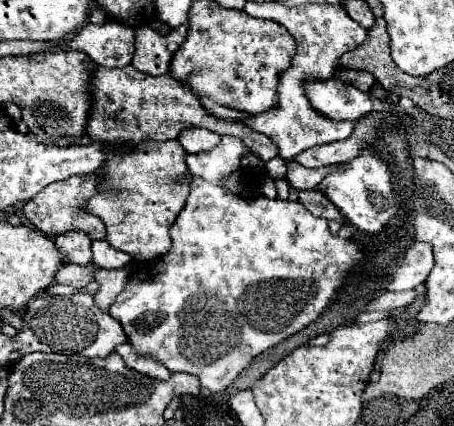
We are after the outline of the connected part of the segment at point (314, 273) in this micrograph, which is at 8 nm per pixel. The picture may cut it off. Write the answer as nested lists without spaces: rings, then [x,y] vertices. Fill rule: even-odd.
[[[223,136],[217,148],[187,154],[193,184],[185,208],[171,226],[171,252],[149,262],[123,288],[115,306],[109,308],[109,314],[119,320],[139,354],[155,356],[171,372],[193,374],[211,394],[223,396],[255,356],[311,324],[337,298],[337,290],[351,270],[357,274],[373,272],[383,276],[384,290],[405,291],[423,284],[433,268],[433,250],[427,242],[403,244],[401,240],[385,244],[383,250],[365,252],[355,240],[333,236],[327,228],[327,220],[309,214],[299,202],[269,200],[265,196],[243,200],[237,194],[229,194],[223,188],[223,180],[239,168],[239,160],[245,152],[247,146],[243,146],[241,138]]]

